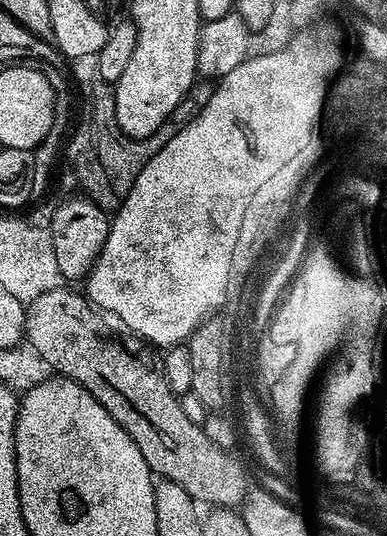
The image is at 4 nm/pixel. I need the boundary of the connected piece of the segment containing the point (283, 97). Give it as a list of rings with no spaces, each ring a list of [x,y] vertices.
[[[320,19],[315,23],[308,23],[297,28],[300,30],[293,37],[289,36],[285,46],[278,51],[271,51],[270,54],[257,57],[245,56],[238,63],[238,67],[234,67],[224,77],[219,78],[217,85],[220,86],[209,95],[208,102],[197,111],[196,118],[193,121],[185,120],[180,130],[170,139],[170,143],[166,143],[166,147],[159,149],[148,162],[140,167],[136,172],[133,185],[129,187],[127,193],[123,194],[119,208],[111,214],[106,243],[86,278],[86,284],[88,284],[86,297],[96,308],[122,319],[122,323],[126,323],[130,332],[135,333],[149,346],[184,345],[188,336],[202,322],[209,320],[215,314],[212,313],[215,309],[219,310],[224,305],[220,299],[220,293],[224,293],[224,265],[228,265],[228,245],[232,245],[232,237],[236,237],[236,226],[242,227],[240,206],[245,206],[244,197],[248,197],[248,189],[256,186],[256,181],[261,181],[264,173],[276,169],[280,161],[288,161],[288,157],[292,157],[292,153],[296,153],[296,149],[304,145],[304,137],[308,137],[308,131],[311,128],[317,128],[318,107],[323,106],[329,87],[345,68],[344,41],[340,38],[340,29],[334,22],[324,20]]]

